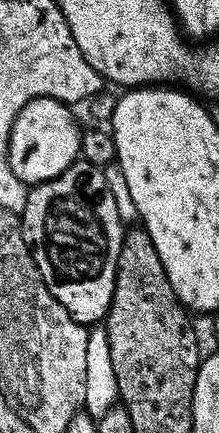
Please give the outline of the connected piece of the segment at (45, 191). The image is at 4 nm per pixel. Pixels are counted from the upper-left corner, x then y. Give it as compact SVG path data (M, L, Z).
M79 159L69 165L58 177L35 185L26 194L26 206L20 215L22 234L30 244L36 267L52 295L81 325L93 327L101 322L110 309L114 284L116 283L116 263L122 246L124 223L116 211L116 199L108 191L106 174L92 163Z

